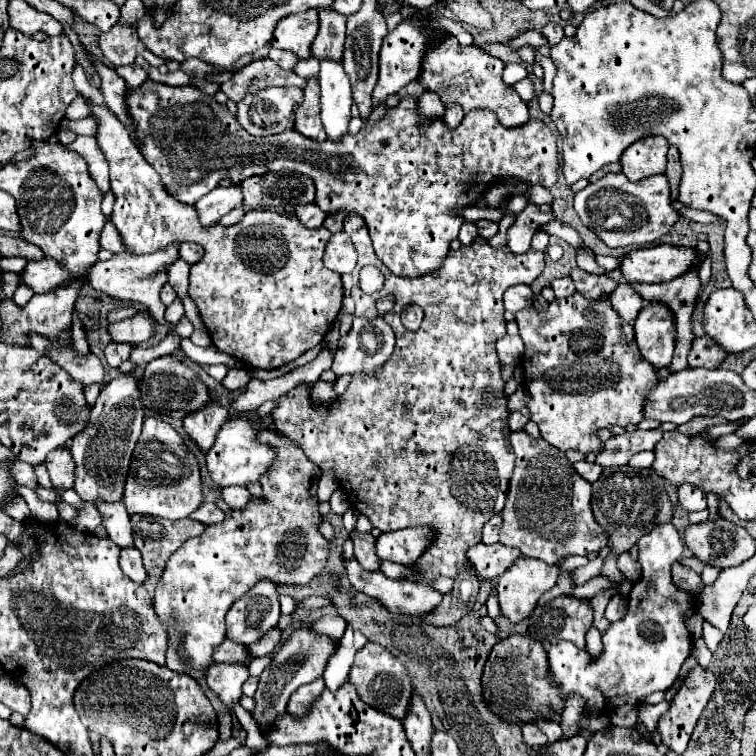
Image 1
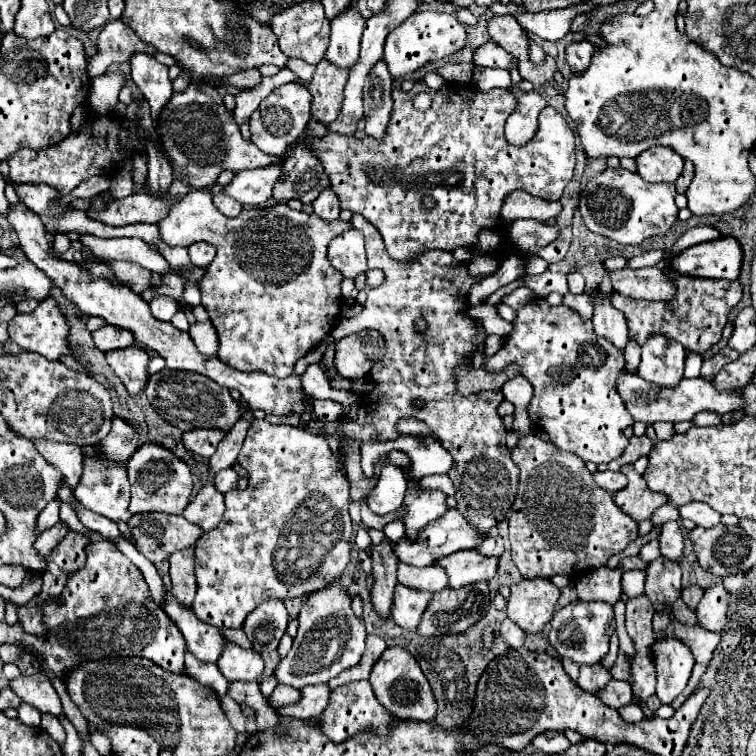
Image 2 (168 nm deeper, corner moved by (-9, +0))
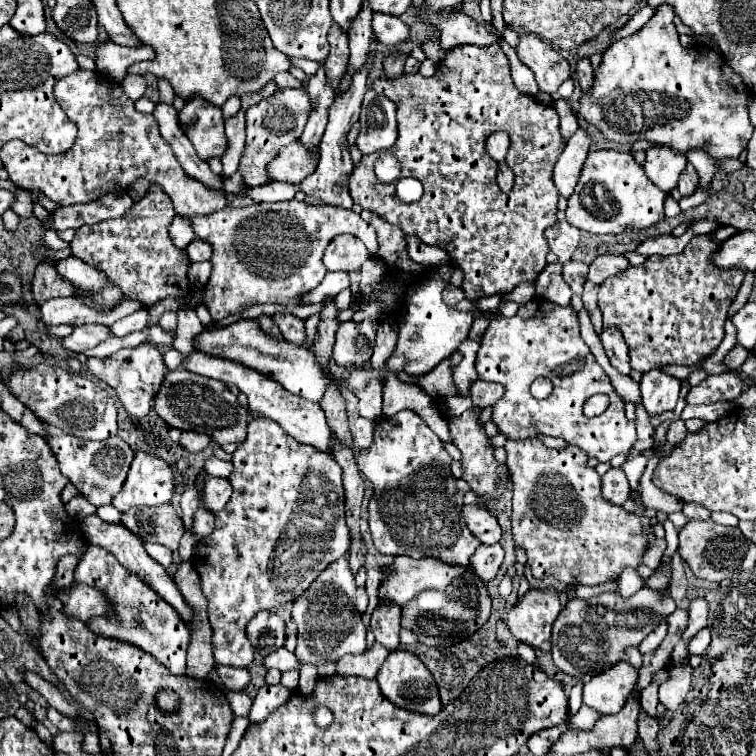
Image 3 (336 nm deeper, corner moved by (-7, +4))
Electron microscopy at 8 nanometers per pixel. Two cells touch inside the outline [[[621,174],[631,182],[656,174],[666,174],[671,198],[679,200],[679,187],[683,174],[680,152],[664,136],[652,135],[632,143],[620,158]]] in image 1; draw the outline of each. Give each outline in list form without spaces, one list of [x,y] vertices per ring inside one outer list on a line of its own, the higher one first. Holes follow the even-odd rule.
[[[652,135],[632,143],[620,158],[621,174],[631,182],[656,174],[664,174],[670,143],[664,136]]]
[[[669,146],[667,153],[667,166],[665,174],[668,178],[671,188],[671,198],[674,202],[679,200],[679,187],[683,174],[683,168],[680,160],[680,152],[675,146]]]

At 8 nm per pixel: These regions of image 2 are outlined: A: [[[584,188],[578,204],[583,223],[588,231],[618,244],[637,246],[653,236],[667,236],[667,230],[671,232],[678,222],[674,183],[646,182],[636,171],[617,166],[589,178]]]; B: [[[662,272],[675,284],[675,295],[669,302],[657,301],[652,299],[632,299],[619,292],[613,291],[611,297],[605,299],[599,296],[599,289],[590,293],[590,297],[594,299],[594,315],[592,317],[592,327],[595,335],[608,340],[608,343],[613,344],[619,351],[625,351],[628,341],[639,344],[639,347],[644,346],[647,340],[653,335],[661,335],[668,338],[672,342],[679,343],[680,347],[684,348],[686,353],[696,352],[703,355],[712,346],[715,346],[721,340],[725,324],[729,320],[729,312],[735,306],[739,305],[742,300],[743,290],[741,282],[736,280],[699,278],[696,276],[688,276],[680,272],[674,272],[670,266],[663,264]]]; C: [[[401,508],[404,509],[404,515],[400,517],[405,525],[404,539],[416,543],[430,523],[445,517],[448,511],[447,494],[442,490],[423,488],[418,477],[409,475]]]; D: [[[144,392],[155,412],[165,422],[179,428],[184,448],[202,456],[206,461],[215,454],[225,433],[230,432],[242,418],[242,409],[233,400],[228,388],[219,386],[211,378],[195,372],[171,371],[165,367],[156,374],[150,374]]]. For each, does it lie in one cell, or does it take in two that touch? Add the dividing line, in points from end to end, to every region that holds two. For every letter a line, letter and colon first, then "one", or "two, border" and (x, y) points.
A: one
B: two, border (610, 297), (610, 303), (626, 320), (628, 340)
C: one
D: two, border (182, 433), (196, 428), (215, 428), (224, 433)

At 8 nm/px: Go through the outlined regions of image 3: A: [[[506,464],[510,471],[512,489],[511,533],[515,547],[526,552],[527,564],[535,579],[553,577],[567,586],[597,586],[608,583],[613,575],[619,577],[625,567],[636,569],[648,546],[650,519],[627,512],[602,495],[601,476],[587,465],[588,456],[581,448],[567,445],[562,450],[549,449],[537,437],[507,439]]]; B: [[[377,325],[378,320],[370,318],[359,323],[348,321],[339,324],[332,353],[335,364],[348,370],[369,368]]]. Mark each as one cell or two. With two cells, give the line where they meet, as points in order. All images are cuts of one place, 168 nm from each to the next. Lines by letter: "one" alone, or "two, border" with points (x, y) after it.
A: one
B: one

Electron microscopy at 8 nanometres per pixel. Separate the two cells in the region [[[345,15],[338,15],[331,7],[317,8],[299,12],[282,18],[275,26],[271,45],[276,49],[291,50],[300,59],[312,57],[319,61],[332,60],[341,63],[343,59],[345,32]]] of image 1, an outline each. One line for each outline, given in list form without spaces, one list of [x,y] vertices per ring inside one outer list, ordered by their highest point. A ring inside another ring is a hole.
[[[331,7],[317,8],[319,30],[310,46],[311,57],[319,60],[332,60],[341,63],[343,59],[346,19]]]
[[[317,9],[286,16],[275,26],[271,45],[276,49],[291,50],[300,59],[306,59],[311,57],[310,46],[318,30]]]

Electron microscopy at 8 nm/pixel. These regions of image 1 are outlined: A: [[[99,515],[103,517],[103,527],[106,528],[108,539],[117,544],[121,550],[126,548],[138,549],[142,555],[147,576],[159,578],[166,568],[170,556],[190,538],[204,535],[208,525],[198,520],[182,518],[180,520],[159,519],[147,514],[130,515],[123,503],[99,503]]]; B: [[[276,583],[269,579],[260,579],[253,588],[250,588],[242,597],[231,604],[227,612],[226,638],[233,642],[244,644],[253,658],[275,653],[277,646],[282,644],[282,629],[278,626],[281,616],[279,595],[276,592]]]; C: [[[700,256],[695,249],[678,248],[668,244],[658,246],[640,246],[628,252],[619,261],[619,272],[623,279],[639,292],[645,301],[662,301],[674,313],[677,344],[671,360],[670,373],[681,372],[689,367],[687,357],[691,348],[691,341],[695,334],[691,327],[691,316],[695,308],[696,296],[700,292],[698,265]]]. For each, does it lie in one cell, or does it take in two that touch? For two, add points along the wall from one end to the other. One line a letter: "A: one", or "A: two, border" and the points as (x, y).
A: two, border (131, 515), (130, 525), (135, 547)
B: two, border (277, 625), (274, 625), (256, 641), (246, 646)
C: two, border (696, 267), (690, 266), (679, 275), (667, 281), (632, 281), (629, 283)

